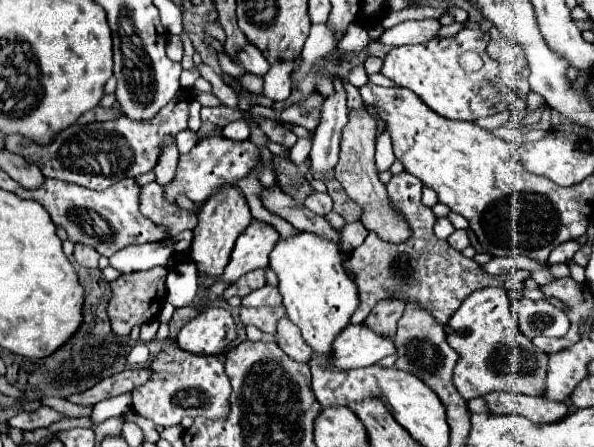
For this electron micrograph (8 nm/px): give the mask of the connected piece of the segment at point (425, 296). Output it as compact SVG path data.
M408 172L396 174L386 184L386 188L396 210L406 216L412 228L412 236L404 244L388 244L382 242L374 232L370 232L364 244L350 254L346 268L356 272L354 282L360 290L360 306L350 320L352 324L362 324L378 300L392 296L404 302L420 302L422 308L426 308L440 324L446 324L446 320L458 310L458 306L476 290L490 286L502 286L504 290L524 290L524 280L530 276L528 270L512 270L510 274L496 278L488 276L472 258L466 258L446 240L438 240L434 236L432 228L436 216L432 208L422 204L422 182L416 176Z

